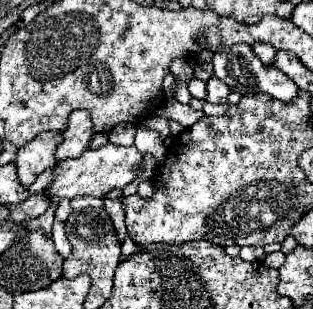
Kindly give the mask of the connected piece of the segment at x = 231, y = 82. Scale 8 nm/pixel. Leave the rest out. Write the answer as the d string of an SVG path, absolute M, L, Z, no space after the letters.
M237 43L233 47L219 47L219 51L213 57L215 65L215 77L221 79L231 91L237 91L241 95L255 95L255 93L269 93L271 97L289 103L291 99L297 97L297 85L277 67L265 65L249 45Z

